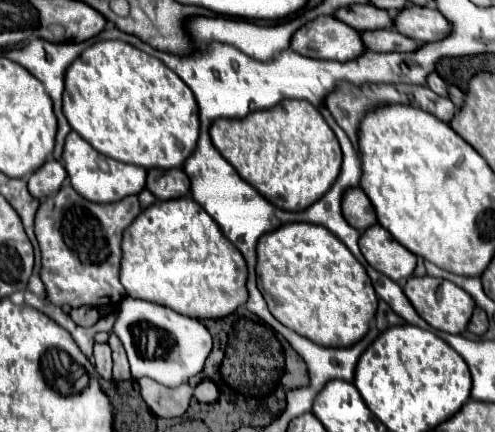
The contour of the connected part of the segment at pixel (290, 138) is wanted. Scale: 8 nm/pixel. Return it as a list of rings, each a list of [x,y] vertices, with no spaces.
[[[282,100],[274,108],[256,110],[240,120],[214,120],[208,134],[236,172],[280,210],[308,208],[340,172],[338,140],[320,112],[306,100]]]

